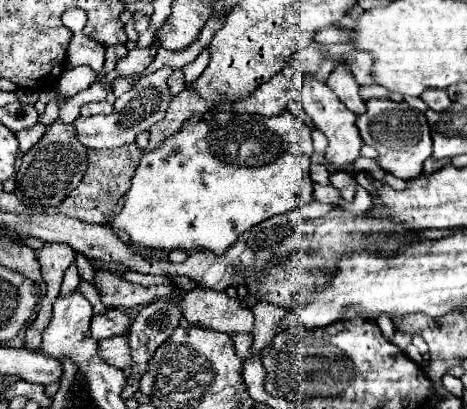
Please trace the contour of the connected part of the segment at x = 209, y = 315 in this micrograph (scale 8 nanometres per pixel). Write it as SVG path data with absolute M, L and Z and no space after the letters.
M195 288L187 294L181 294L179 308L191 324L201 324L225 334L253 332L253 312L241 308L241 304L237 304L237 298L229 298L225 292Z

